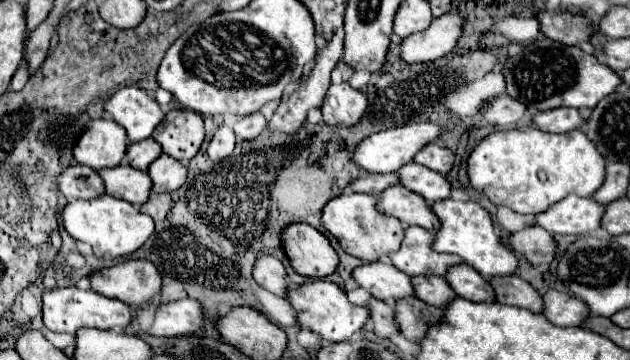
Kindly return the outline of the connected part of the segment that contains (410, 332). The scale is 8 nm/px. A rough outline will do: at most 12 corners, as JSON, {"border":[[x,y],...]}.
{"border":[[416,296],[400,300],[394,310],[402,336],[426,338],[440,324],[442,308]]}

